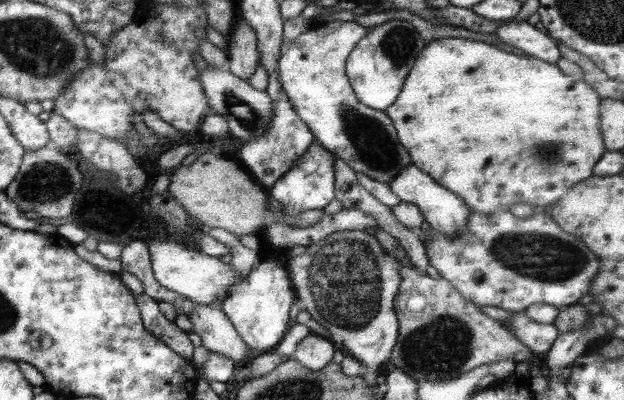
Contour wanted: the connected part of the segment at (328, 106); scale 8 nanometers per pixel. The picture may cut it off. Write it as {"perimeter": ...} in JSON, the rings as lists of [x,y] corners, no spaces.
{"perimeter":[[[329,21],[328,23],[315,23],[310,30],[296,37],[292,41],[286,41],[282,36],[280,43],[280,59],[278,59],[278,78],[280,86],[296,112],[298,118],[306,123],[312,133],[313,140],[320,146],[327,149],[332,155],[346,162],[354,172],[360,172],[367,178],[376,182],[388,184],[394,181],[406,167],[410,167],[410,154],[398,139],[398,133],[391,123],[391,117],[385,112],[376,111],[360,104],[355,93],[351,90],[349,79],[344,76],[344,62],[351,55],[352,48],[359,44],[359,41],[367,35],[368,27],[362,28],[355,21]]]}

